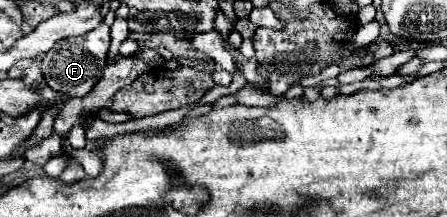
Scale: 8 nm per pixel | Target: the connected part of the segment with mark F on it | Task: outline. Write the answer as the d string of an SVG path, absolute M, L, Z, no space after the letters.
M101 22L93 32L87 32L79 38L65 38L63 42L57 42L55 48L51 48L43 60L41 60L41 72L49 88L61 94L73 96L85 96L103 76L103 68L107 64L107 52L109 52L109 26Z

